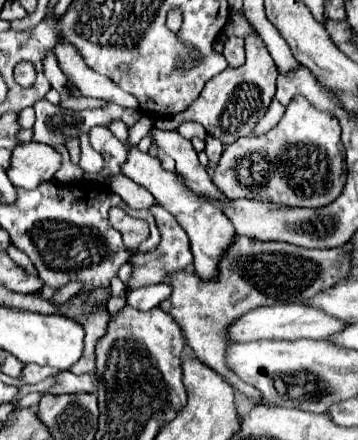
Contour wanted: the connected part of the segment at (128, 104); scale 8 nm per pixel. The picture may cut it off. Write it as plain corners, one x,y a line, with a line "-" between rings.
59,40
55,46
55,54
59,60
59,68
71,80
73,88
77,88
83,96
103,98
107,102
115,102
125,108
137,108
137,100
117,88
109,78
93,72
77,52
77,48
69,40

